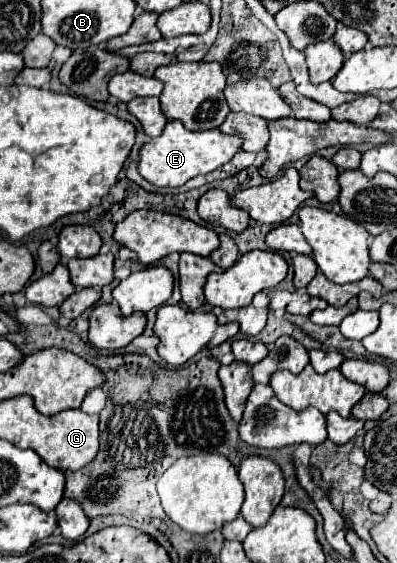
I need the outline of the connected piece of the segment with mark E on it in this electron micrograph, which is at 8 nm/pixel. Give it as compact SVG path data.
M174 120L174 122L166 124L164 132L158 138L152 138L150 142L146 142L142 146L138 172L150 184L176 188L176 186L186 184L194 176L208 174L208 172L220 168L240 150L240 146L242 146L242 140L238 140L238 136L226 136L218 128L204 130L204 132L190 132L182 126L182 122Z

